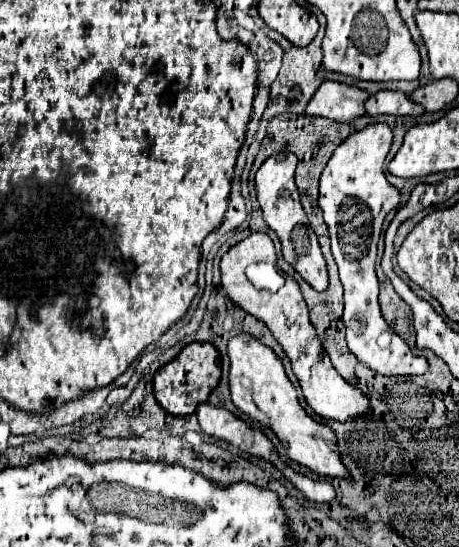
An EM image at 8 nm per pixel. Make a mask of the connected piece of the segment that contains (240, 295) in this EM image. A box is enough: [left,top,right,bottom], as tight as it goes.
[221,233,369,423]

